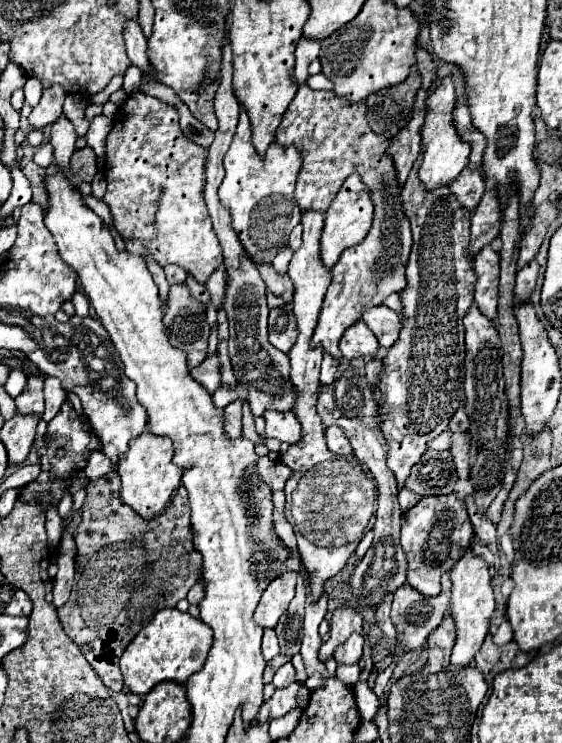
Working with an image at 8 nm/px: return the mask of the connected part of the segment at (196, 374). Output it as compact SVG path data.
M212 353L202 365L192 369L190 375L198 383L202 383L208 389L208 393L212 393L212 391L216 391L220 387L220 367L222 365L220 365L220 359L218 359L218 353Z

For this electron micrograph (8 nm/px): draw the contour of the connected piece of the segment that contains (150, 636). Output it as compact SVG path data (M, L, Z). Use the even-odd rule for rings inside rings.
M178 609L158 611L120 657L124 687L136 695L146 695L154 685L162 681L184 685L188 677L194 675L194 671L202 669L202 663L206 661L206 655L210 651L210 643L210 627L206 627L206 623L202 623L200 619L194 619Z

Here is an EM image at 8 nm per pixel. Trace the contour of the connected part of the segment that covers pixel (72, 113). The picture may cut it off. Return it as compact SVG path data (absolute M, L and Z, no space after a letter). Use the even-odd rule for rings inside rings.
M68 95L64 101L64 115L74 125L78 137L84 137L90 126L85 117L86 105L88 103L84 95Z

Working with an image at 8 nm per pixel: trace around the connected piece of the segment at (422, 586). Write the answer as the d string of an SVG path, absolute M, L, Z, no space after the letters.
M456 493L424 497L416 507L402 515L402 547L408 557L408 585L424 595L440 593L440 575L454 567L458 557L470 545L474 529L464 507L464 501Z

